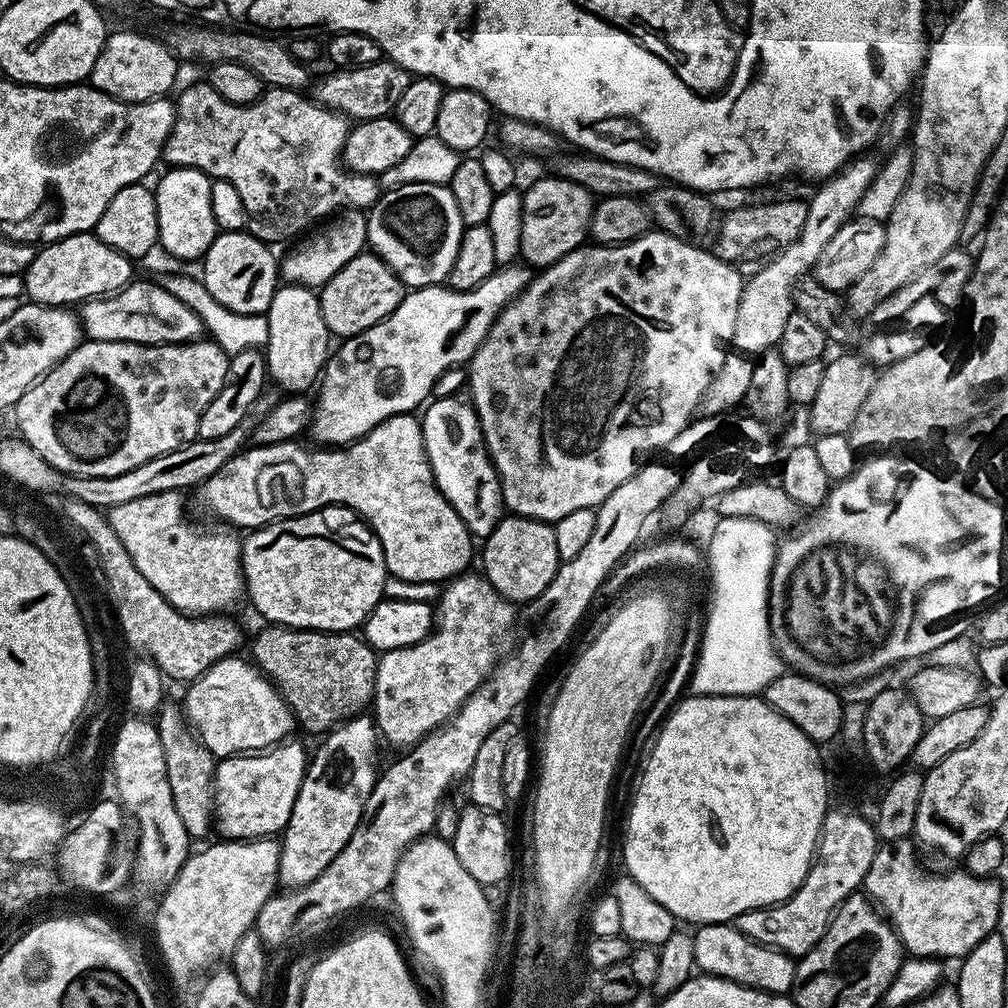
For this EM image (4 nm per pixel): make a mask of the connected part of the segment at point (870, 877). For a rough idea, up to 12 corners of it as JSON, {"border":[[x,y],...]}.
{"border":[[884,842],[863,895],[905,953],[963,958],[996,932],[999,879],[927,876]]}

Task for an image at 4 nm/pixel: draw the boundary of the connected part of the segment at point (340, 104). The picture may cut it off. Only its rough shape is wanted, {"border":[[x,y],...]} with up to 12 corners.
{"border":[[387,58],[319,82],[315,99],[356,122],[391,115],[412,79]]}

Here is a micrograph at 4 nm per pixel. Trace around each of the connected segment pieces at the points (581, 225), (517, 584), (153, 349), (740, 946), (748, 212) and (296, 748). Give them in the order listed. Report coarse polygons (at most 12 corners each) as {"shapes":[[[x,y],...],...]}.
{"shapes":[[[523,189],[520,256],[543,270],[589,239],[591,192]],[[508,514],[483,541],[483,575],[535,602],[562,561],[554,527]],[[85,339],[14,415],[61,474],[199,437],[229,357]],[[731,923],[702,924],[701,973],[791,993],[796,960]],[[803,199],[730,209],[716,256],[733,266],[775,259],[802,234]],[[289,739],[217,763],[225,840],[283,833],[308,769]]]}

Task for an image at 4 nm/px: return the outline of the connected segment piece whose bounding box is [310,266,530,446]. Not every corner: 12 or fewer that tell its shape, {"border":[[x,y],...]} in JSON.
{"border":[[528,285],[413,288],[329,355],[310,433],[347,446],[415,413]]}

